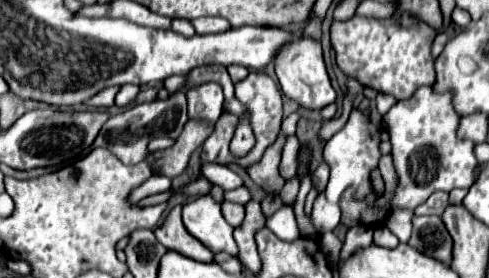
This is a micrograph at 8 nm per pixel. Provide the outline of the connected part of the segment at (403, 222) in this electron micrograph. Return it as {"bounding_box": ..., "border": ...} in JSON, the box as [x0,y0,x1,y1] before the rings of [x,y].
{"bounding_box":[388,210,413,242],"border":[[[393,210],[391,218],[389,218],[388,229],[399,238],[399,242],[407,242],[412,232],[413,214],[407,210]]]}

